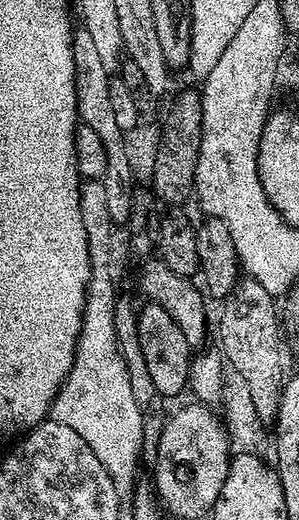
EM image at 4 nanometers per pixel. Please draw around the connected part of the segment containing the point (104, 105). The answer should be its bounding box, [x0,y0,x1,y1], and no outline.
[74,26,134,225]

